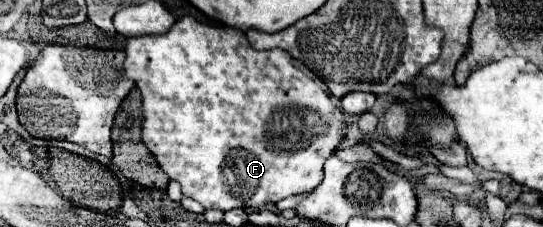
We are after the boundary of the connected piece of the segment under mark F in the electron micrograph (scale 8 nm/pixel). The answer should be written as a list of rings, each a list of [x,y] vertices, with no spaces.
[[[183,17],[163,35],[129,37],[125,55],[127,55],[125,57],[125,73],[129,79],[135,81],[135,85],[141,91],[141,97],[143,97],[143,143],[155,155],[161,169],[173,181],[177,181],[181,185],[185,197],[199,201],[205,209],[219,209],[219,211],[229,211],[235,207],[259,209],[259,207],[277,203],[289,195],[297,195],[297,193],[315,189],[323,181],[323,163],[335,151],[337,143],[345,137],[345,121],[343,121],[343,113],[339,111],[339,107],[333,105],[333,101],[325,89],[321,89],[313,79],[309,79],[303,71],[299,71],[291,63],[291,55],[287,51],[283,51],[283,49],[271,49],[271,51],[251,49],[245,33],[237,31],[233,27],[213,29],[213,25],[205,25],[205,23],[199,23],[197,19]]]

